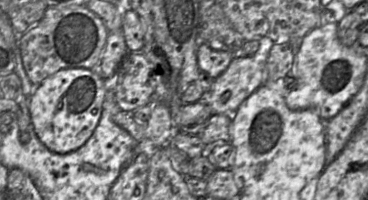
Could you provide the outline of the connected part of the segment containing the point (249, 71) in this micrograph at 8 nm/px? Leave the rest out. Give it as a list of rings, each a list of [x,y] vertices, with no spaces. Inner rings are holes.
[[[263,54],[236,56],[214,79],[212,90],[203,99],[214,114],[232,115],[264,82],[266,63]]]

